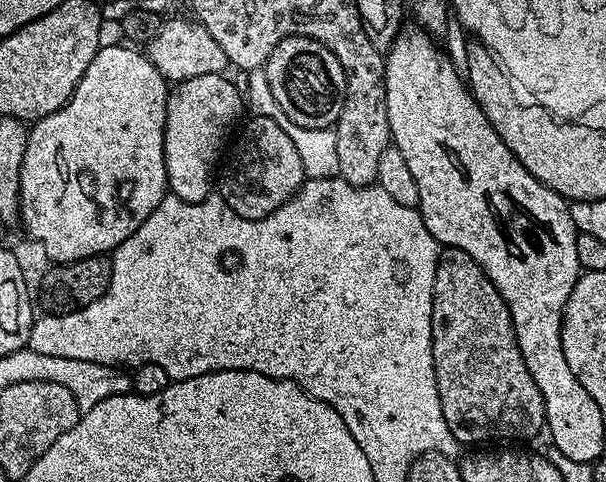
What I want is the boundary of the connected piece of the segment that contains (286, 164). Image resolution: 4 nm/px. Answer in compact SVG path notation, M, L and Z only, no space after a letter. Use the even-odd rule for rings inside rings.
M261 116L251 119L246 127L243 125L237 131L225 155L224 165L216 178L216 190L228 208L242 218L263 218L290 201L306 182L307 176L304 164L300 164L300 152L296 152L296 144L292 144L288 132L284 132L276 120Z

